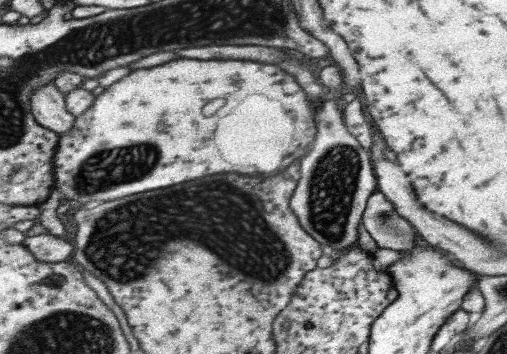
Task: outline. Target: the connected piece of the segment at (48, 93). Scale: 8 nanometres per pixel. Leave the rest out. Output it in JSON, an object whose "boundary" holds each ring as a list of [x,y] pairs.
{"boundary":[[[52,82],[33,94],[31,105],[37,121],[61,137],[72,130],[77,120],[68,109],[66,95]]]}

